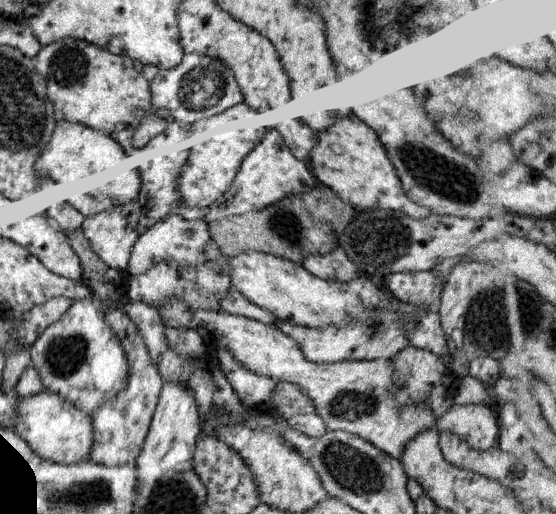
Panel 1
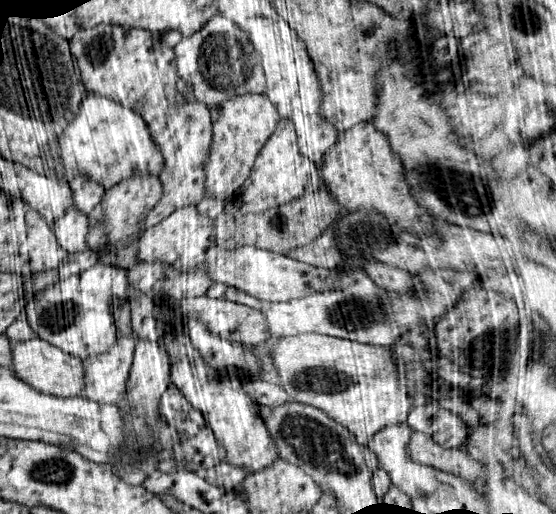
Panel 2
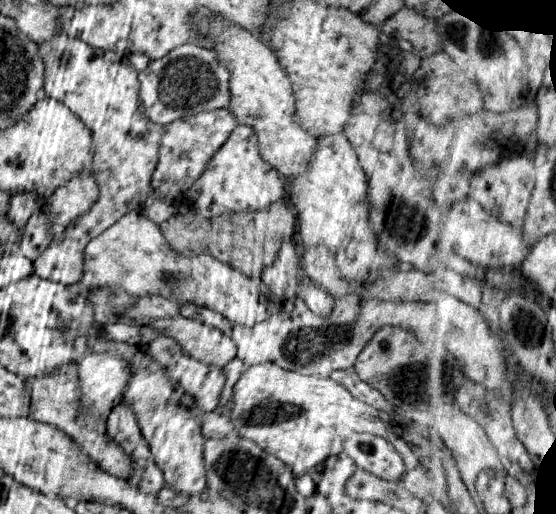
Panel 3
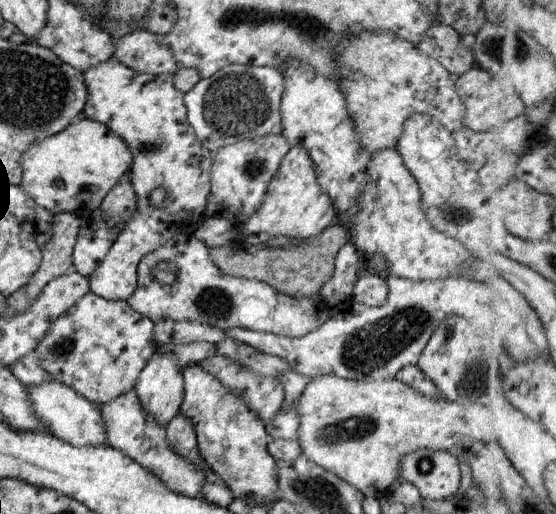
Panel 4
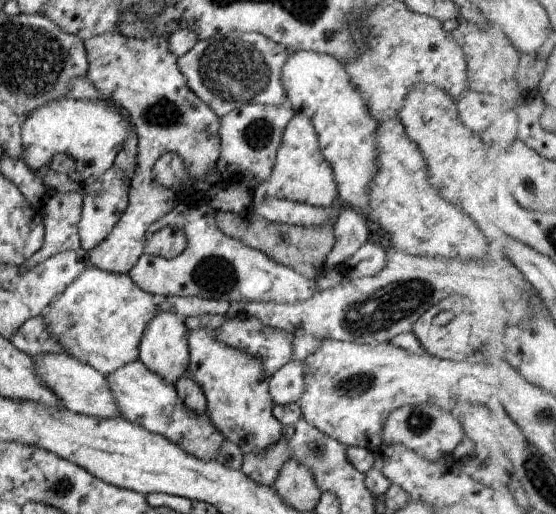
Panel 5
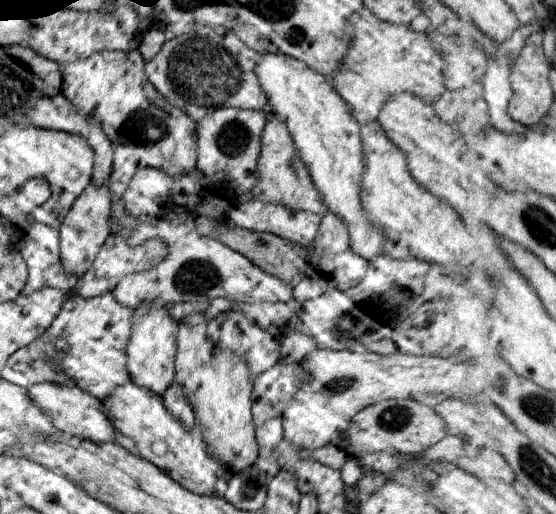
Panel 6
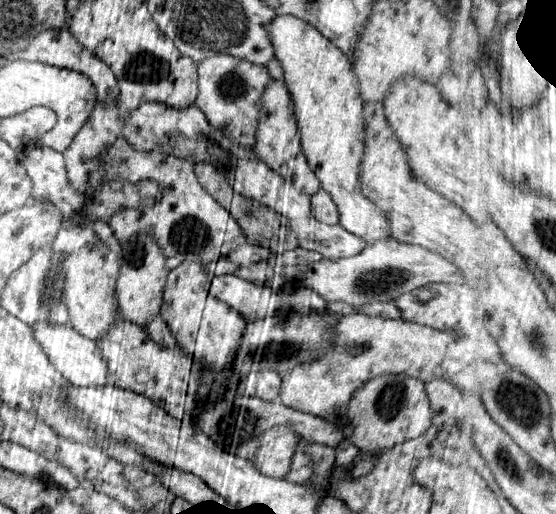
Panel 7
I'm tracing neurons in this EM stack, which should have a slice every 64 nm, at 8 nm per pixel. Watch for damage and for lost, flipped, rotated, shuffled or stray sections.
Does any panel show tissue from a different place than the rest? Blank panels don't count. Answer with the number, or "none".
none

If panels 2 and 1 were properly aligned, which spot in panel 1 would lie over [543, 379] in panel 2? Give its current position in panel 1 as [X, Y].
[546, 345]

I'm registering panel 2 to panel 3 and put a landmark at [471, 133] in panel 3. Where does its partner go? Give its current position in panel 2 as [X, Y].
[521, 102]

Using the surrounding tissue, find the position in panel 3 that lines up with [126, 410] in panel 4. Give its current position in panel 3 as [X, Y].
[65, 390]

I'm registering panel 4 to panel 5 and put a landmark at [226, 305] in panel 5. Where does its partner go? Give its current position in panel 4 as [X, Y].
[225, 334]

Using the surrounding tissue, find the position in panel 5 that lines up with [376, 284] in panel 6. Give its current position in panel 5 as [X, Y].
[395, 277]

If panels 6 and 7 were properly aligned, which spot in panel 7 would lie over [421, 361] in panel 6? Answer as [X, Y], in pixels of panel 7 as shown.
[425, 334]

